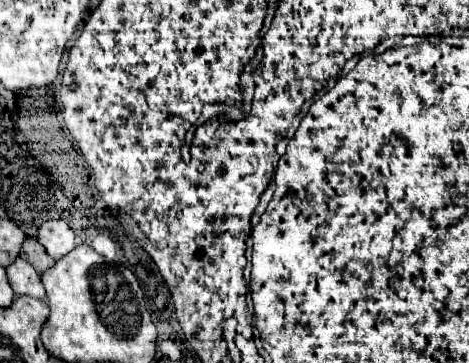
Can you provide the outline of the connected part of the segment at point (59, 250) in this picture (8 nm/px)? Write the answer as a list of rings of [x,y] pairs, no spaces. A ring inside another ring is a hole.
[[[63,219],[45,221],[43,227],[39,229],[39,243],[45,247],[45,251],[53,259],[61,259],[77,247],[75,233],[71,231],[71,227]]]

